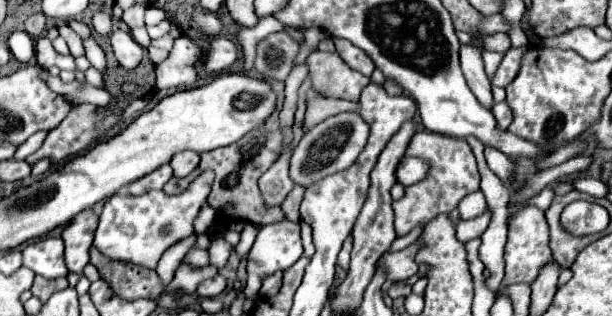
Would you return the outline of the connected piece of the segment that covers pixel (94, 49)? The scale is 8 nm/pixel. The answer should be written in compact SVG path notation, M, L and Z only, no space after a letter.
M89 38L83 44L85 44L85 56L93 64L93 68L97 68L99 72L105 72L107 70L107 58L105 58L103 50L97 46L97 42L93 38Z

